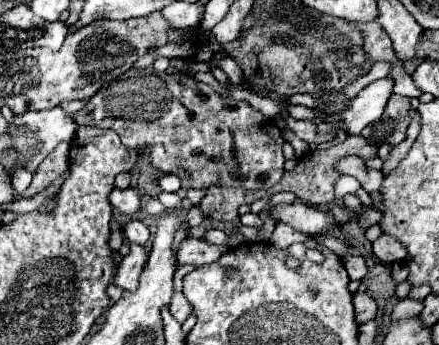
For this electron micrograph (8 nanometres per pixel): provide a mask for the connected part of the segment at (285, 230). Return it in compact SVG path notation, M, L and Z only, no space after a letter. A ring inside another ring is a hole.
M279 224L279 226L275 226L275 232L271 234L271 244L273 246L277 246L277 248L287 248L287 246L291 246L291 244L295 244L295 242L307 242L309 240L309 236L305 234L299 234L297 230L293 230L289 224Z

